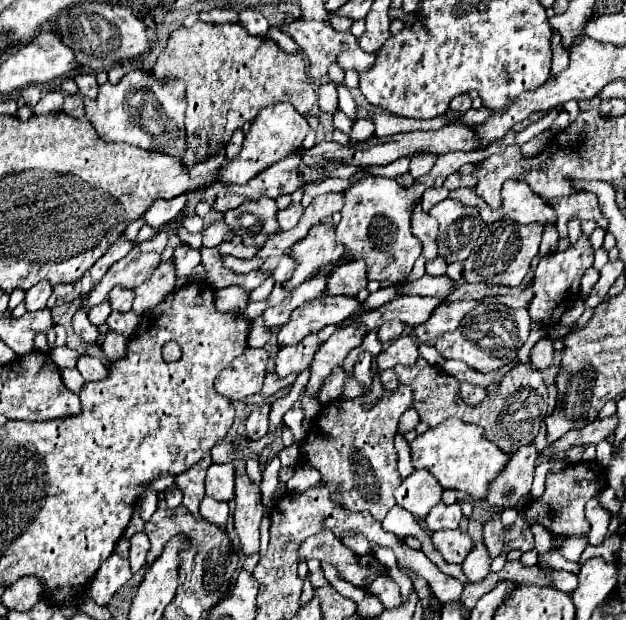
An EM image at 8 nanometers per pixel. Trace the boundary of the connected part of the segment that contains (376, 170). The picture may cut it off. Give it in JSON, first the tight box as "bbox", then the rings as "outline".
{"bbox":[358,157,410,179],"outline":[[[403,157],[386,166],[361,166],[358,171],[371,173],[373,176],[387,177],[396,179],[396,177],[409,172],[410,158]]]}

